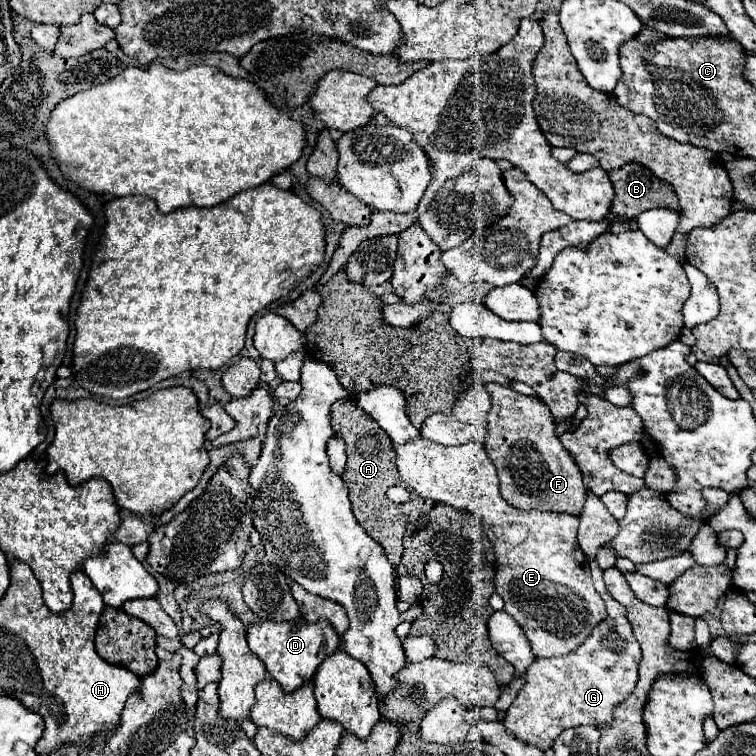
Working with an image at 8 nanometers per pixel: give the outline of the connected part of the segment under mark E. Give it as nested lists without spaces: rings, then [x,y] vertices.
[[[419,438],[405,446],[397,446],[397,468],[407,488],[417,492],[419,496],[429,498],[433,502],[449,504],[457,510],[469,510],[479,516],[481,530],[485,532],[495,550],[495,592],[503,598],[505,612],[509,612],[523,628],[535,658],[571,654],[591,634],[591,630],[605,620],[605,602],[595,592],[591,582],[589,560],[577,546],[579,518],[573,514],[557,512],[525,512],[509,506],[509,502],[501,498],[497,470],[495,464],[489,460],[483,442],[475,440],[461,446],[441,446],[427,438]]]

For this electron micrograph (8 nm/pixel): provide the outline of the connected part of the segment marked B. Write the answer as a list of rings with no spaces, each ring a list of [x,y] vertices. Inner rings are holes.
[[[637,162],[613,170],[609,178],[615,188],[611,210],[619,218],[633,218],[645,210],[661,208],[661,206],[679,210],[677,196],[671,184],[659,180],[649,168]]]

